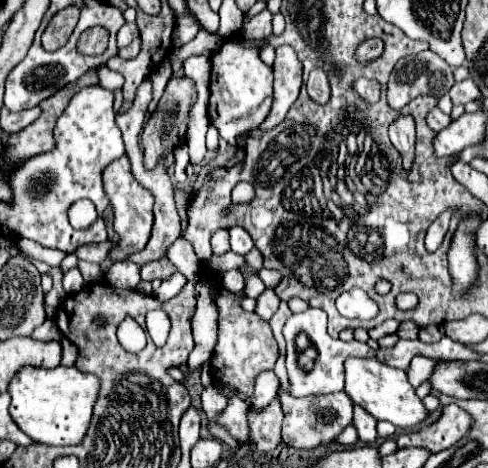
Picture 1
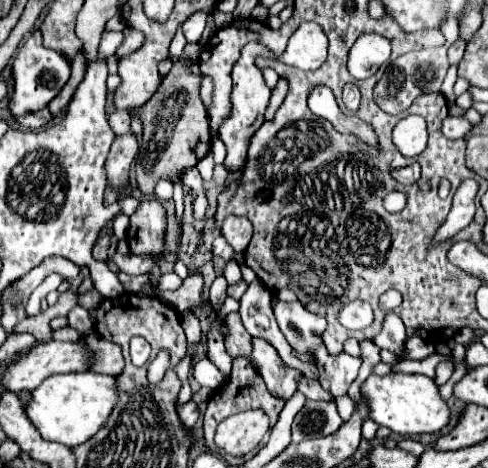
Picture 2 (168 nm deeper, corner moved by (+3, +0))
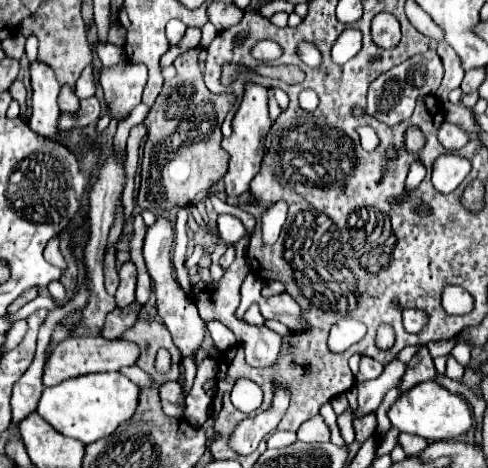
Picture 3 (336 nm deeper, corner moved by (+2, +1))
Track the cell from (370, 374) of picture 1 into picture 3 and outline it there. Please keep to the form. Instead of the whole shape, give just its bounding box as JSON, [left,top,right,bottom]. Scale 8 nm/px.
[388,382,472,442]

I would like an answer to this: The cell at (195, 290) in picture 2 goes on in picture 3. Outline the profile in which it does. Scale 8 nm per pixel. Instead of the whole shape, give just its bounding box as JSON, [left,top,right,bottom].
[206,320,236,352]

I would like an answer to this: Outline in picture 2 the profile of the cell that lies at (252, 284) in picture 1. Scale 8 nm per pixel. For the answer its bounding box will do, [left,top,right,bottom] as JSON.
[223,259,241,283]

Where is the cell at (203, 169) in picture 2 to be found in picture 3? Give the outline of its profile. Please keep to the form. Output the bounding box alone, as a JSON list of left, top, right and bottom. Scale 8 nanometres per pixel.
[218,214,246,244]

